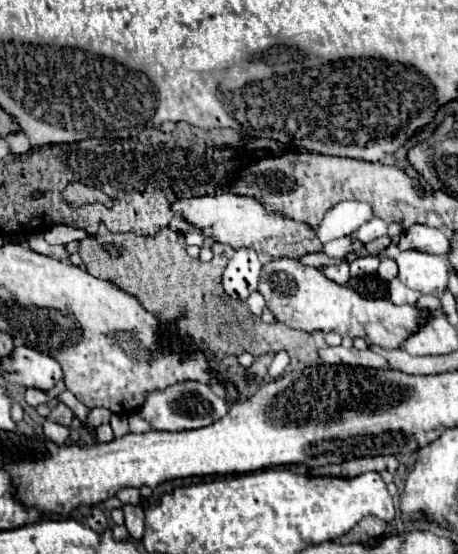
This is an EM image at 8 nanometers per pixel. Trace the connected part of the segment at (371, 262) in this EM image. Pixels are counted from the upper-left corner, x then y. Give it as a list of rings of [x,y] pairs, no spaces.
[[[371,253],[369,257],[363,257],[363,259],[355,259],[349,265],[350,275],[351,277],[361,277],[375,273],[377,267],[379,267],[379,263],[381,263],[381,259],[375,253]]]

